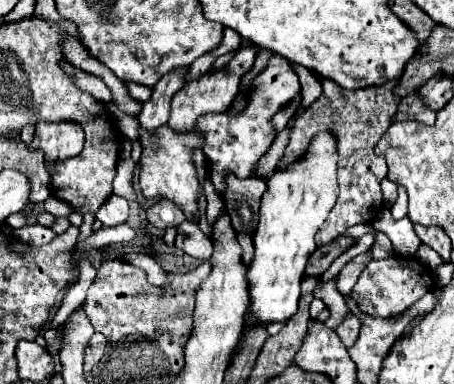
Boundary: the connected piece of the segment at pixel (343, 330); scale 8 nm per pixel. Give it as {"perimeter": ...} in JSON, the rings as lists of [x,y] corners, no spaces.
{"perimeter":[[[347,314],[345,316],[345,320],[335,328],[335,332],[337,332],[337,336],[341,338],[341,342],[349,348],[349,346],[353,346],[353,342],[357,340],[357,330],[359,330],[359,318],[355,318],[353,314]]]}

